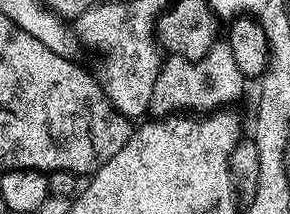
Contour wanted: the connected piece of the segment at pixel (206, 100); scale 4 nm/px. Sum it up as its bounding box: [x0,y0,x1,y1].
[150,40,247,116]

